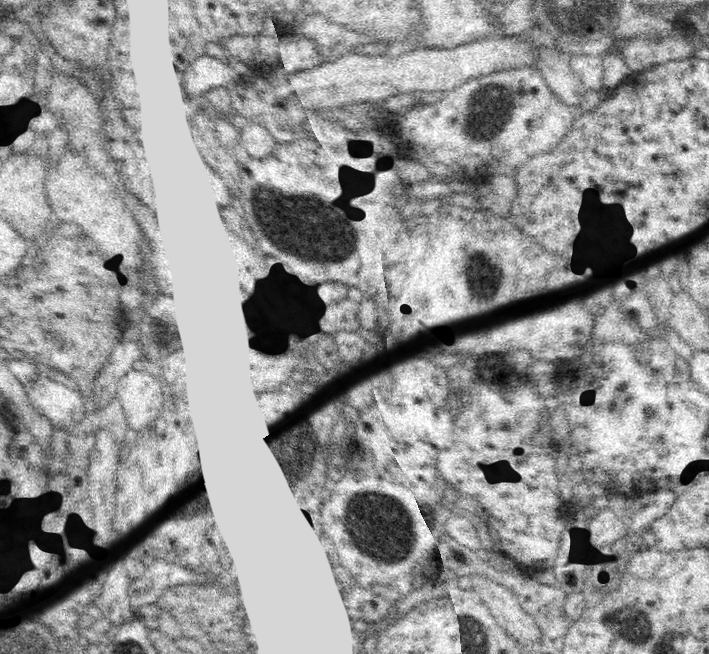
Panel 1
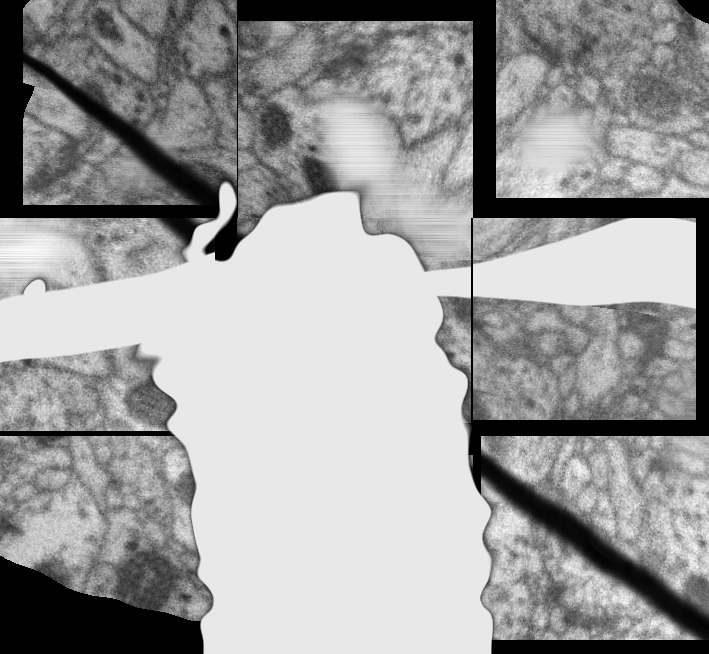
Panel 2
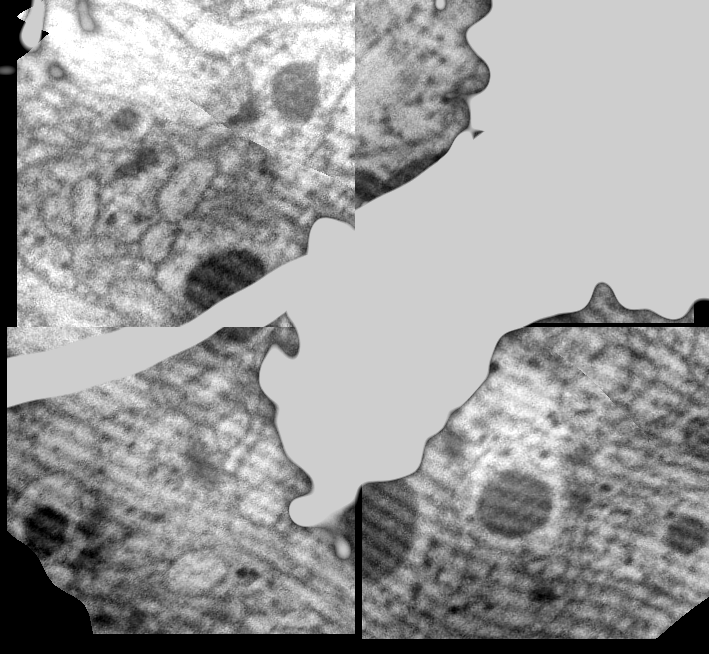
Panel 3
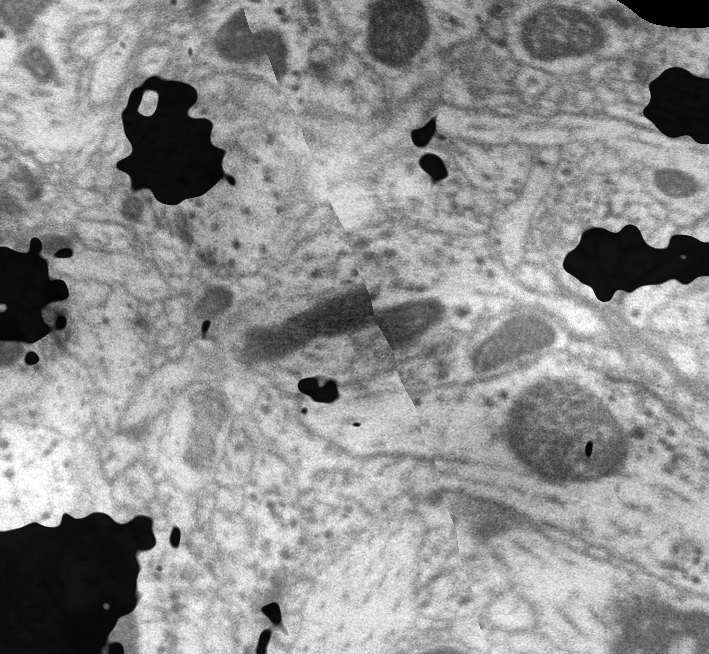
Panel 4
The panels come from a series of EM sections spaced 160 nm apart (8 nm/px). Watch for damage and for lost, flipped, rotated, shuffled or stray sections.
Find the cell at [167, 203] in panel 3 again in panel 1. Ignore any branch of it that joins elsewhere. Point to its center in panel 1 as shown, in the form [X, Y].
[357, 79]

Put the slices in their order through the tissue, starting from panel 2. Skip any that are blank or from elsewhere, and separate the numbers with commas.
2, 1, 3, 4

